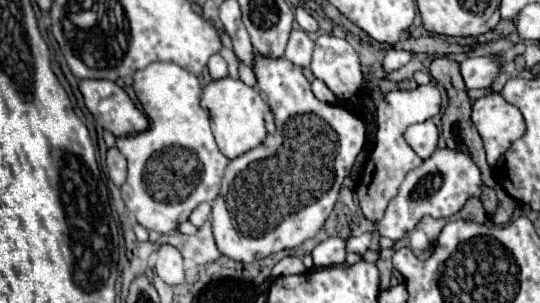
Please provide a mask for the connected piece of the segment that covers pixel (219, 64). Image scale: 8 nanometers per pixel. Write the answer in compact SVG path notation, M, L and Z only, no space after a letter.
M214 54L214 56L208 60L208 70L210 70L210 76L212 76L212 80L220 80L220 78L228 76L226 60L224 60L220 54Z

